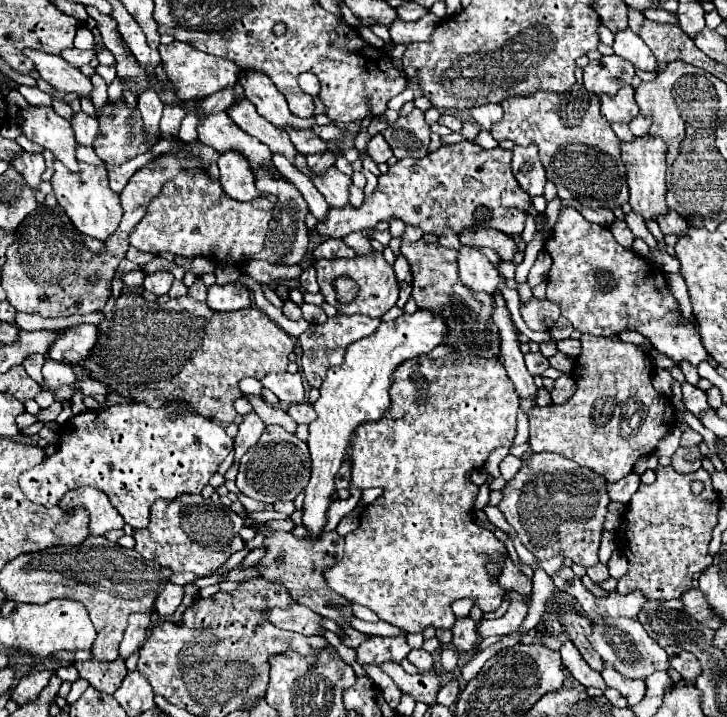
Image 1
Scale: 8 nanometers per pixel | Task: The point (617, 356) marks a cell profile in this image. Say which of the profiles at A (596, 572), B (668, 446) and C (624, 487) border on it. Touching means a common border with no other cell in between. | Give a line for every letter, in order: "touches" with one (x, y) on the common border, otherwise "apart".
A: apart
B: touches (663, 437)
C: touches (620, 478)

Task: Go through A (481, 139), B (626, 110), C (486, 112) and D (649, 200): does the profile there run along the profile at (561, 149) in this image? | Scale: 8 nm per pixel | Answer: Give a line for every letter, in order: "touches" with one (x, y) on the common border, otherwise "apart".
A: touches (493, 137)
B: touches (601, 113)
C: touches (502, 116)
D: touches (626, 171)

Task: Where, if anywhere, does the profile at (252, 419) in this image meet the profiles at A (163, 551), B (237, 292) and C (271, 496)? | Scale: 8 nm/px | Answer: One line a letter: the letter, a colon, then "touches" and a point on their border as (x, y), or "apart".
A: apart
B: apart
C: touches (252, 445)

